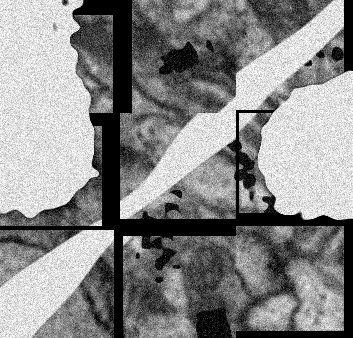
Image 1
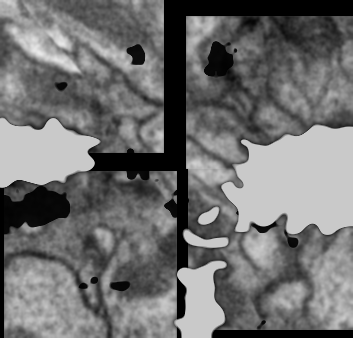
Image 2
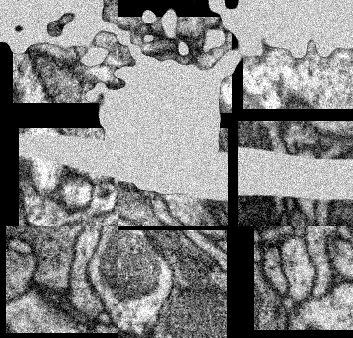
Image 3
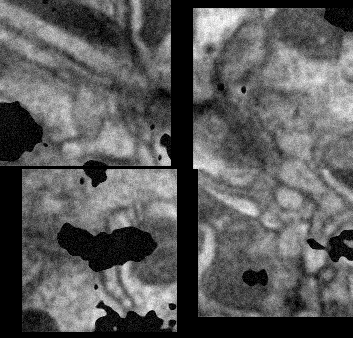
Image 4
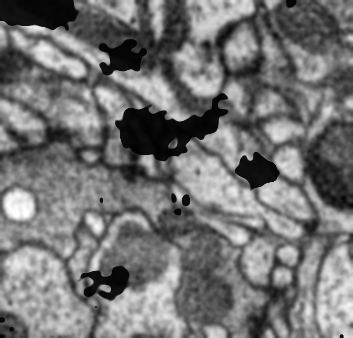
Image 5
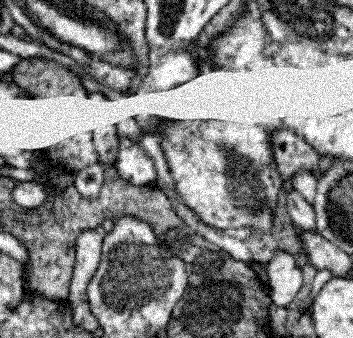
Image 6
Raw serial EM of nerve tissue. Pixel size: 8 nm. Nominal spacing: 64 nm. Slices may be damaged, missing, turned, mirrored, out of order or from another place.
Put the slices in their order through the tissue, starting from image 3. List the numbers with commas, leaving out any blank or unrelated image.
3, 6, 4, 5, 2, 1

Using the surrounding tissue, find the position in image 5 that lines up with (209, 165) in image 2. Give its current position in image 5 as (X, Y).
(207, 162)

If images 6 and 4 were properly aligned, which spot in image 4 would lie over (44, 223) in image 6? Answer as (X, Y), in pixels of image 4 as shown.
(75, 208)

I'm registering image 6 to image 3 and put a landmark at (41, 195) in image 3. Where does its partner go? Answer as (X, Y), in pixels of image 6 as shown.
(25, 177)

